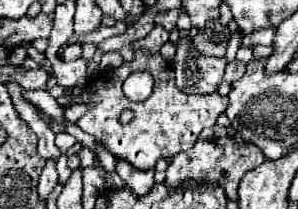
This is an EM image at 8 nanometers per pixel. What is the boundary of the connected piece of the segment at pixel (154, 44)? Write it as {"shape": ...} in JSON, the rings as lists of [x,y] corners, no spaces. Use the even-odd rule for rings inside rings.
{"shape":[[[155,26],[153,30],[143,39],[132,44],[133,50],[148,51],[152,54],[158,53],[161,47],[169,40],[169,32],[161,26]]]}

